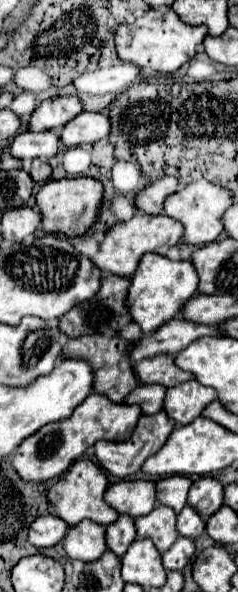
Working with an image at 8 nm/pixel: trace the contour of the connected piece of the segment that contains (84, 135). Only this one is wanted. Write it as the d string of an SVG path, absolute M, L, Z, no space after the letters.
M81 112L73 118L73 122L65 124L61 132L61 140L65 146L93 144L101 138L107 138L111 132L111 122L105 114L99 112Z

